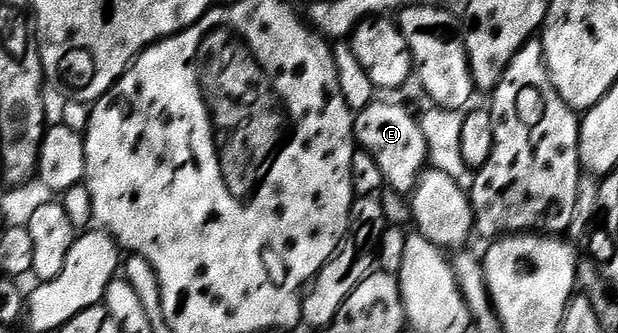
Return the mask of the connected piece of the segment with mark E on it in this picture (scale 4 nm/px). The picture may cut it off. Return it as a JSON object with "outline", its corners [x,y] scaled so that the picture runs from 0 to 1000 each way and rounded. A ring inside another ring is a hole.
{"outline":[[[595,312],[573,348],[576,429],[597,456],[618,511],[623,556],[641,577],[665,583],[680,526],[694,489],[689,411],[680,387],[680,360],[641,312]]]}

